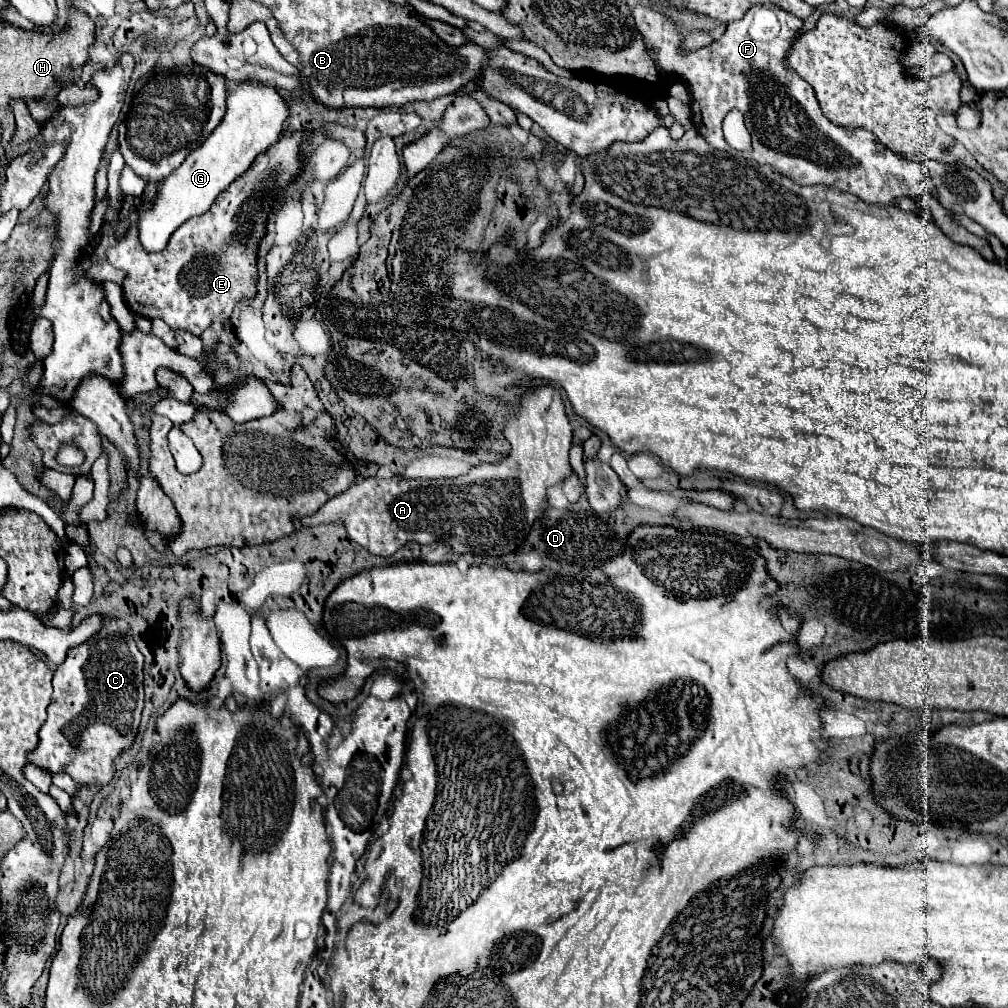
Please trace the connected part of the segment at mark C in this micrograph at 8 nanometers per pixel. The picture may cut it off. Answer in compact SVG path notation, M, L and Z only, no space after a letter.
M112 619L112 623L106 629L98 631L86 643L72 647L68 651L66 661L54 671L54 695L48 707L48 719L38 731L38 745L28 753L28 763L52 775L66 772L82 787L94 787L94 783L108 785L116 771L116 759L134 745L134 739L138 735L140 717L144 709L142 665L144 657L138 651L126 621Z

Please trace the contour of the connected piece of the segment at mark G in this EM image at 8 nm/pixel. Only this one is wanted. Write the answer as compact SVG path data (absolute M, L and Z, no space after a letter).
M240 83L236 91L228 95L226 115L214 133L194 149L184 163L174 169L160 185L156 199L148 209L138 215L138 237L142 247L148 253L162 251L168 245L170 235L184 225L192 217L204 215L214 199L230 185L236 177L240 177L252 161L264 153L270 145L280 139L282 125L288 117L288 107L282 97L274 91L274 87L262 83Z

